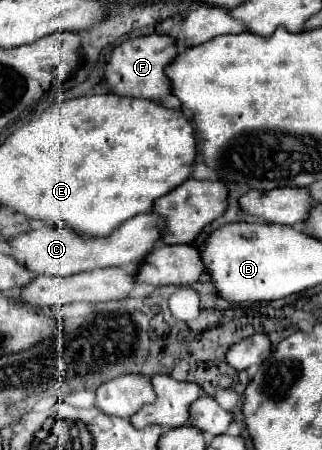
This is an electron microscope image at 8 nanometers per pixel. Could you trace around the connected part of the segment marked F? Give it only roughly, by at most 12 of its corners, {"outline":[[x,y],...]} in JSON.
{"outline":[[170,35],[128,39],[104,69],[110,93],[164,99]]}

